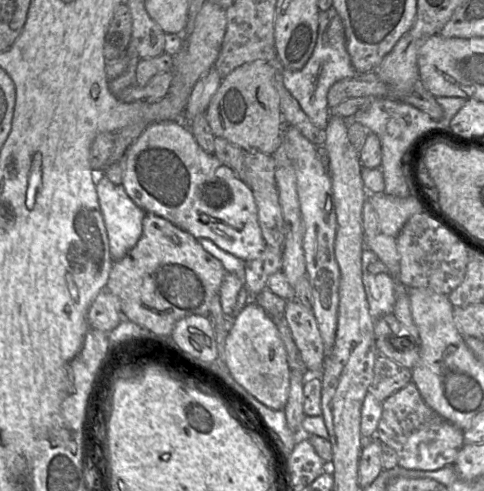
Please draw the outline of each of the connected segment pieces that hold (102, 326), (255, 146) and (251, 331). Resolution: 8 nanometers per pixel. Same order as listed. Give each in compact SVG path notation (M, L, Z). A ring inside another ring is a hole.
M104 289L91 304L87 320L94 329L109 333L122 320L120 300Z
M257 60L246 63L223 78L205 112L206 119L216 137L221 137L243 150L258 150L272 155L282 142L283 116L279 96L271 79L269 62Z
M255 301L242 308L225 339L225 363L233 379L259 402L273 410L284 410L290 386L286 349L276 324Z

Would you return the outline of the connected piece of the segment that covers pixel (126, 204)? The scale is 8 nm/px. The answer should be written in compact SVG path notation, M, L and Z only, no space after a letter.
M96 172L96 192L106 227L113 261L122 259L138 242L146 214L127 195L122 184L113 184L103 172Z

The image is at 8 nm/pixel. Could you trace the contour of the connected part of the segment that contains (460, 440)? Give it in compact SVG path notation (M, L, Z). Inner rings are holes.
M413 382L384 400L381 408L375 438L396 452L399 467L408 470L436 471L453 465L464 445L464 430L432 410L424 402Z

